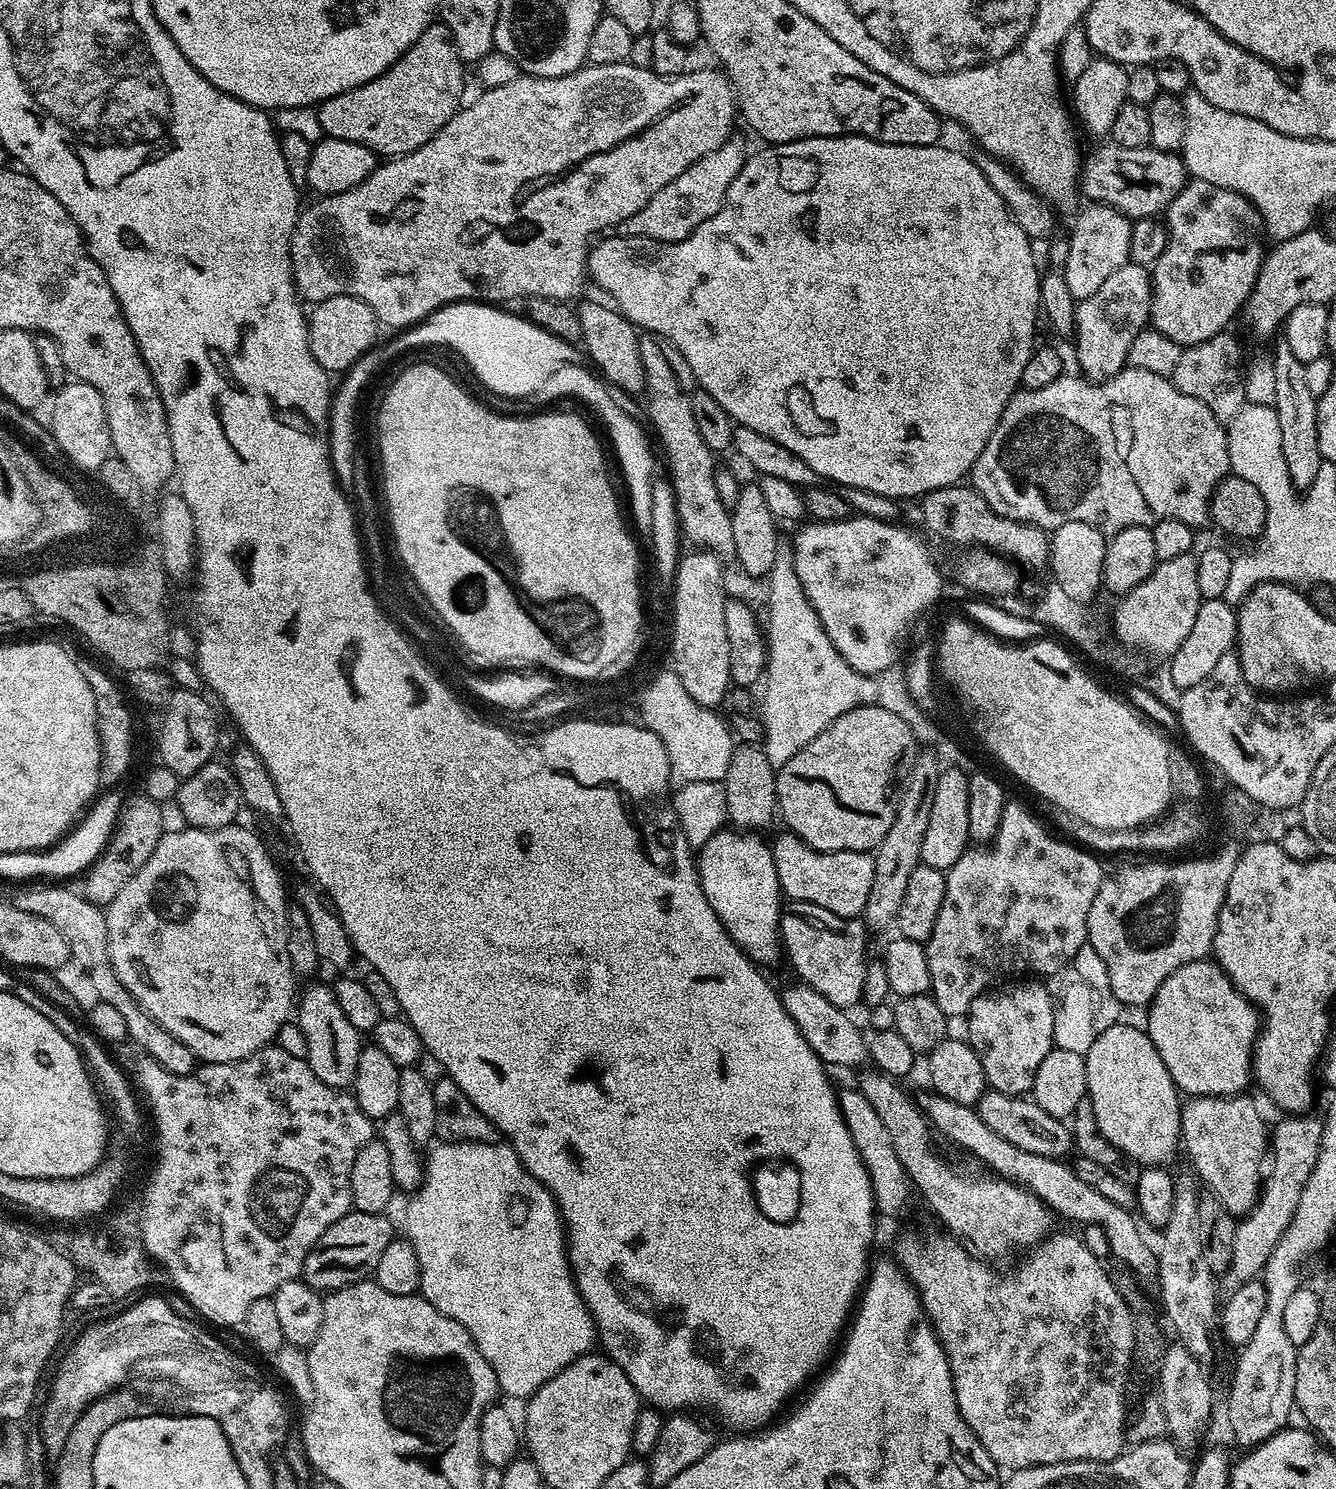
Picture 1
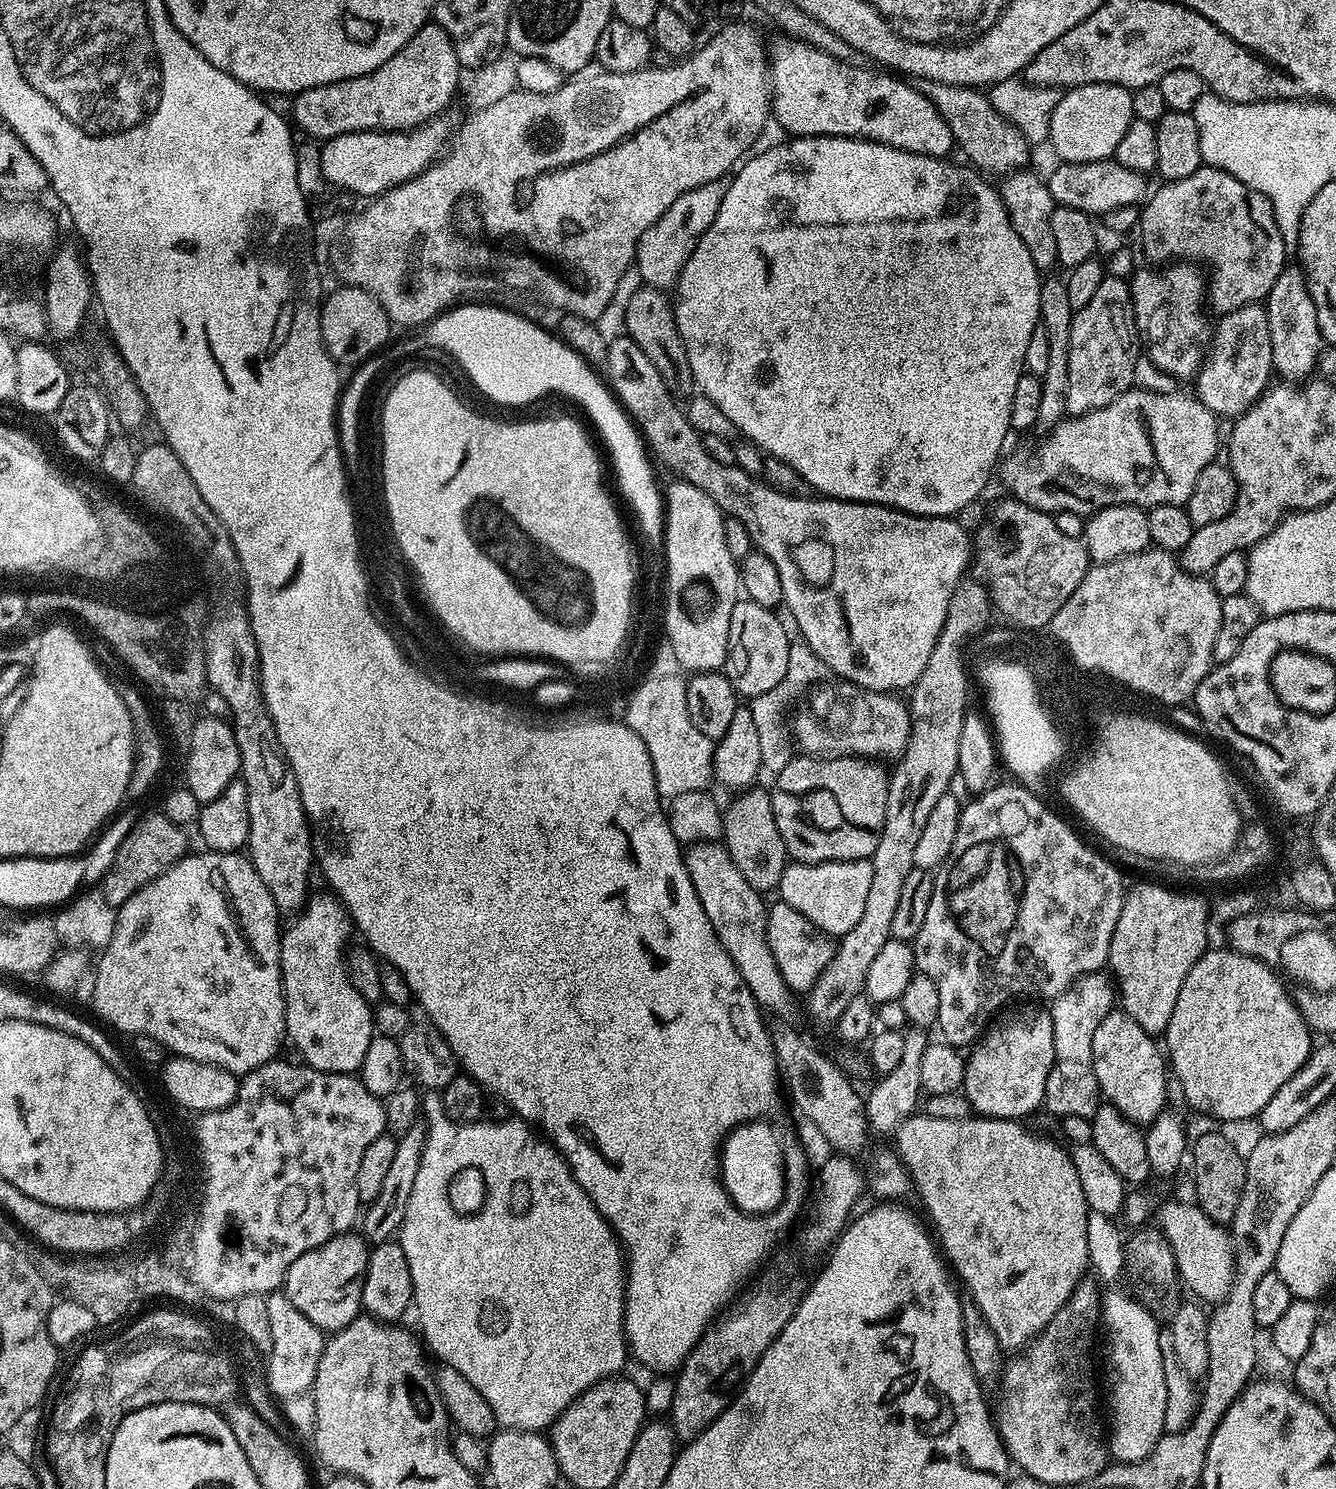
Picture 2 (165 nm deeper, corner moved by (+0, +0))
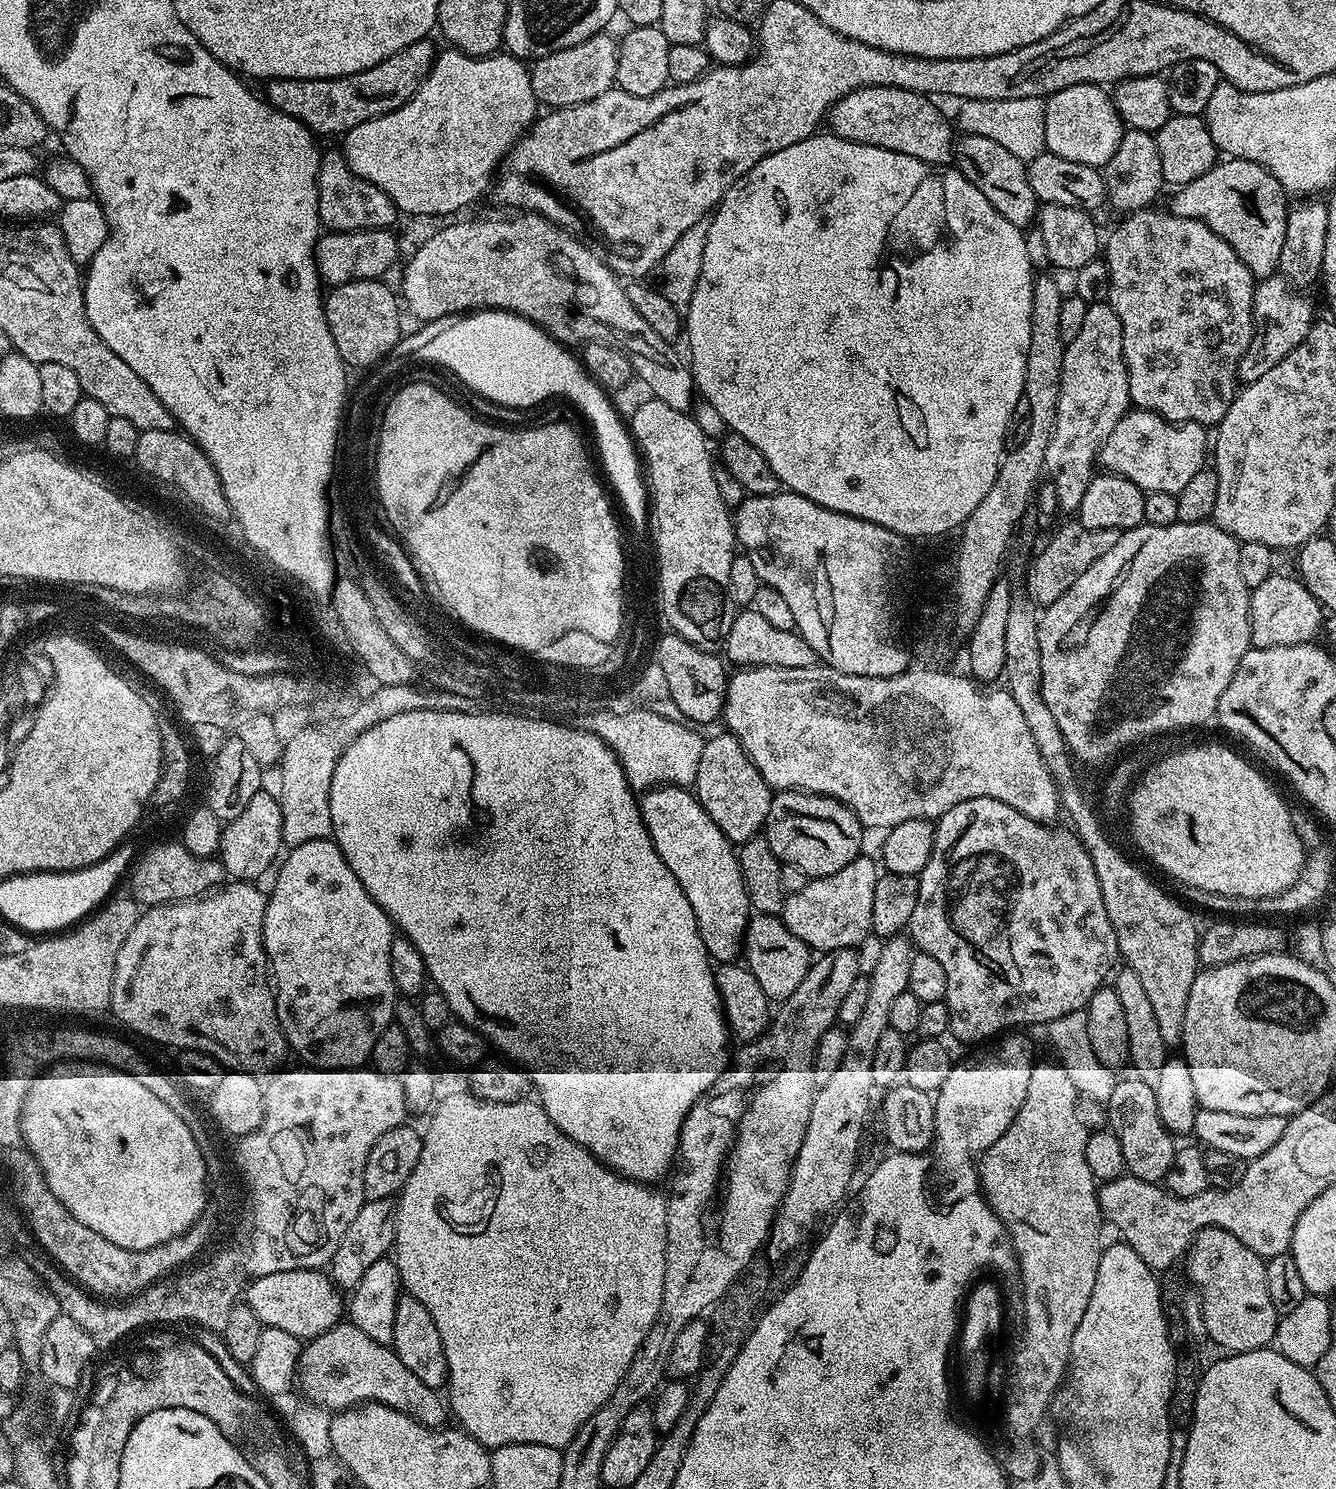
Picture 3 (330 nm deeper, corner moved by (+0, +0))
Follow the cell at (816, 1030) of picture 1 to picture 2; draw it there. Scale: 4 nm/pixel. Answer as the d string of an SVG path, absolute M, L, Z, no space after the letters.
M717 841L693 843L685 853L687 872L691 884L698 894L702 908L714 928L723 949L730 954L731 961L738 967L743 981L750 987L756 1003L769 1013L784 1012L791 1008L794 999L791 989L785 984L778 964L770 951L768 942L768 906L763 895L742 877L733 859L723 845Z

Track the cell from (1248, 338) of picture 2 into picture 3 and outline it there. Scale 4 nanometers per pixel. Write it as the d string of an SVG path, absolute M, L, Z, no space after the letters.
M1279 274L1265 276L1257 283L1252 303L1252 341L1236 371L1244 384L1258 382L1262 374L1274 370L1274 366L1278 366L1278 362L1282 362L1282 358L1286 358L1286 354L1290 354L1290 350L1298 347L1306 334L1310 334L1314 315L1311 302L1304 296L1307 295L1297 291L1285 276Z

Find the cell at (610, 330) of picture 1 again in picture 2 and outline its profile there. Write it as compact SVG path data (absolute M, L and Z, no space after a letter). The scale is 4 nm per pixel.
M620 334L616 341L609 343L603 367L608 368L611 391L639 429L651 455L669 464L683 483L692 484L714 498L725 517L742 522L750 534L753 549L778 566L783 607L788 607L797 630L804 635L801 636L803 643L818 654L829 673L836 675L837 672L841 681L855 684L865 692L896 694L901 691L899 688L911 689L922 670L926 670L930 650L938 642L950 602L965 579L964 571L970 568L970 532L959 524L959 519L911 516L897 508L885 508L883 504L858 504L831 498L808 500L807 495L782 494L736 464L723 464L710 455L704 437L690 426L687 411L676 405L677 397L662 382L662 374L658 374L654 362L638 350L627 334Z

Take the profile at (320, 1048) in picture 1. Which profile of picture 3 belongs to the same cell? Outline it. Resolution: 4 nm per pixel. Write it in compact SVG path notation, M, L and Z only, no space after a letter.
M331 838L305 842L297 848L288 848L286 855L279 861L279 868L276 885L273 886L272 893L267 893L264 905L264 950L268 953L270 961L270 976L274 981L276 993L276 1013L280 1019L280 1028L284 1031L287 1047L291 1051L293 1048L304 1059L301 1061L313 1068L359 1068L367 1065L378 1034L382 1034L382 1030L386 1030L393 1023L398 1003L398 991L395 982L392 981L390 970L390 948L394 937L392 919L384 913L382 906L378 906L378 902L374 902L374 898L370 898L358 874L350 870L350 862L346 862L342 850Z

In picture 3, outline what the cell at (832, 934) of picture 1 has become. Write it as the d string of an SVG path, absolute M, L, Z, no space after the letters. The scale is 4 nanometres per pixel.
M753 915L748 921L748 928L743 938L743 963L758 978L758 986L768 995L769 1001L782 1002L798 990L802 978L806 978L809 968L814 963L813 949L802 938L790 934L780 916Z

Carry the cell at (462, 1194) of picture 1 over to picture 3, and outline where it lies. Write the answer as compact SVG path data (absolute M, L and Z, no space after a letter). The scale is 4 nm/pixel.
M461 1090L461 1092L450 1093L443 1100L444 1097L435 1105L430 1116L432 1121L429 1122L428 1129L423 1129L424 1141L422 1142L422 1154L418 1157L418 1166L414 1166L414 1174L410 1174L406 1186L398 1194L394 1259L398 1266L400 1283L407 1295L418 1298L418 1302L422 1302L422 1306L426 1306L426 1310L430 1310L430 1318L434 1318L434 1326L438 1326L438 1334L442 1337L442 1350L446 1354L446 1366L448 1367L446 1404L451 1415L453 1417L456 1415L460 1419L459 1427L489 1450L501 1448L507 1444L517 1444L518 1442L534 1442L538 1446L550 1446L551 1448L563 1450L575 1438L579 1428L583 1426L586 1420L614 1394L615 1387L622 1382L623 1376L630 1368L630 1362L634 1359L634 1354L637 1353L643 1339L656 1322L659 1310L662 1309L667 1244L667 1199L665 1193L663 1191L662 1193L655 1192L652 1189L655 1187L649 1186L647 1183L638 1180L627 1180L620 1173L607 1168L597 1156L590 1154L590 1150L578 1146L578 1142L574 1142L569 1136L562 1134L562 1130L558 1130L558 1126L554 1126L554 1122L550 1122L543 1103L537 1102L535 1099L529 1098L522 1102L486 1102L485 1100L479 1100L477 1096L471 1095L467 1091Z

